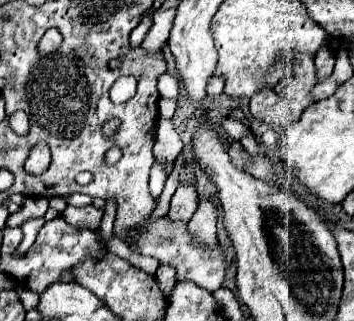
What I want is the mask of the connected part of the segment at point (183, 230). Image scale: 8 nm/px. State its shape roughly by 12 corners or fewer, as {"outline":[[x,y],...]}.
{"outline":[[167,216],[131,232],[139,252],[177,268],[177,280],[217,290],[221,248],[193,244],[185,222]]}

